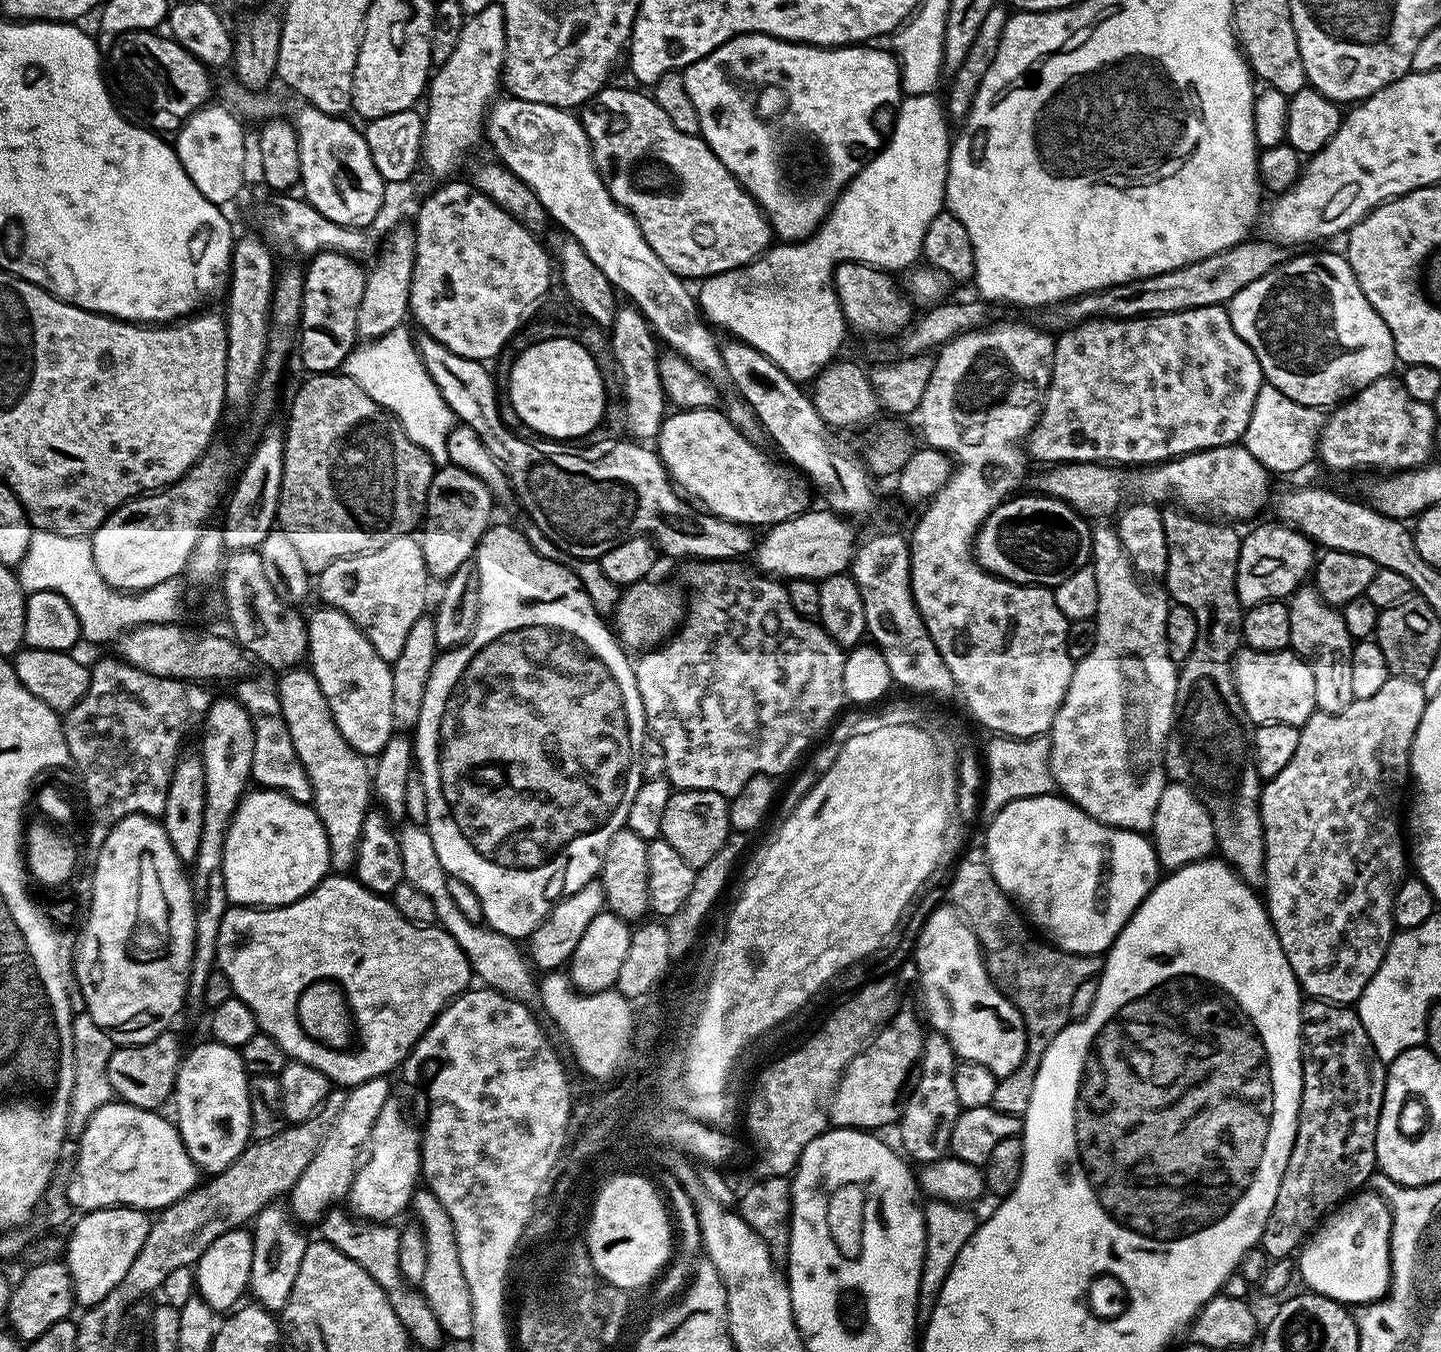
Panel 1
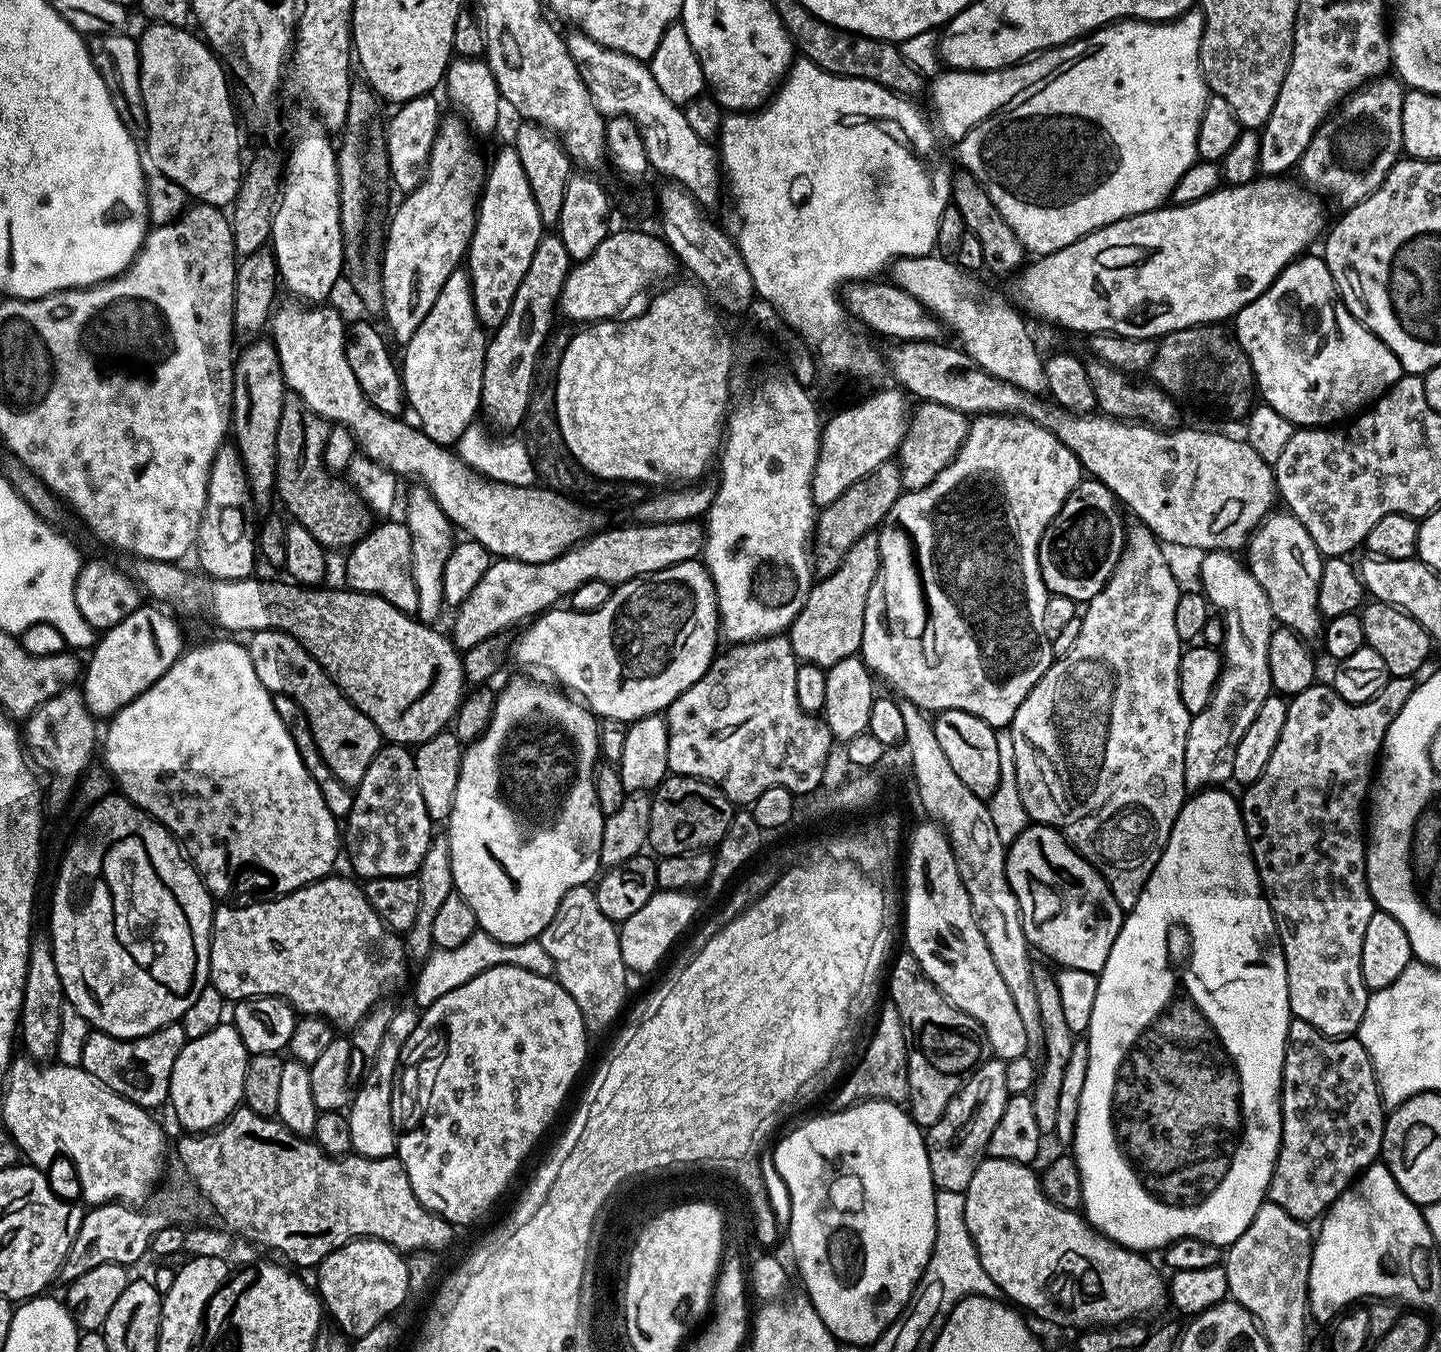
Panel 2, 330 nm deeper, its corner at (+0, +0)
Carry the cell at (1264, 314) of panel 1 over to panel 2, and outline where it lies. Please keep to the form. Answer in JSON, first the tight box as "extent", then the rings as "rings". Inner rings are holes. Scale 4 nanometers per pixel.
{"extent":[1234,255,1402,428],"rings":[[[1301,255],[1286,265],[1261,296],[1236,313],[1234,339],[1248,356],[1255,387],[1259,395],[1260,392],[1264,395],[1263,403],[1293,426],[1315,428],[1347,421],[1367,409],[1399,382],[1402,369],[1396,355],[1350,314],[1323,258],[1308,255]]]}

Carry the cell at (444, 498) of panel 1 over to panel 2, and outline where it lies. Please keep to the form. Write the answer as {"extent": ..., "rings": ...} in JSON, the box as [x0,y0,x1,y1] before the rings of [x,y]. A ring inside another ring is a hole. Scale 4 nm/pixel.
{"extent":[480,234,573,429],"rings":[[[559,234],[541,236],[506,318],[491,333],[484,355],[480,407],[496,428],[519,429],[523,425],[528,404],[534,400],[532,383],[538,377],[538,357],[553,331],[552,319],[558,316],[560,295],[573,263]]]}

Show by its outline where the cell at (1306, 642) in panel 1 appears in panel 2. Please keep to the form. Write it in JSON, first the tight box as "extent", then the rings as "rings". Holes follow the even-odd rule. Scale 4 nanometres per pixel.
{"extent":[1246,510,1326,642],"rings":[[[1287,510],[1273,511],[1252,533],[1246,545],[1247,552],[1248,571],[1254,574],[1258,586],[1266,590],[1273,617],[1306,642],[1312,642],[1315,636],[1317,639],[1326,623],[1318,606],[1318,586],[1325,557],[1321,556],[1318,546],[1314,546],[1314,538],[1306,534],[1306,526]]]}

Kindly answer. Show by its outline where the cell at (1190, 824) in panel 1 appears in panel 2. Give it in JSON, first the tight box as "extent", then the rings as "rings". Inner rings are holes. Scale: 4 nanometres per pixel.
{"extent":[1184,552,1274,793],"rings":[[[1204,552],[1204,561],[1200,564],[1200,584],[1208,603],[1213,609],[1221,612],[1224,625],[1224,643],[1222,645],[1222,664],[1220,679],[1212,689],[1212,697],[1205,708],[1195,713],[1190,722],[1190,730],[1186,734],[1186,754],[1184,755],[1184,787],[1189,793],[1203,792],[1205,788],[1218,788],[1232,780],[1234,770],[1234,750],[1238,750],[1238,742],[1250,722],[1254,722],[1254,714],[1262,707],[1262,702],[1273,695],[1274,689],[1270,678],[1270,634],[1274,627],[1274,617],[1270,610],[1270,602],[1266,598],[1266,590],[1258,586],[1254,574],[1248,571],[1248,565],[1239,555],[1232,552]]]}

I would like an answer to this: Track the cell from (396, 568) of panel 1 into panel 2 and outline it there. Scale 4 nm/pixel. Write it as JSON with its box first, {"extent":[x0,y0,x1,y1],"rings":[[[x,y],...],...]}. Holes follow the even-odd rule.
{"extent":[344,520,418,614],"rings":[[[388,520],[377,528],[369,527],[364,537],[352,545],[347,553],[348,561],[344,564],[344,576],[348,579],[345,581],[354,592],[381,596],[390,602],[390,606],[415,614],[418,610],[418,586],[414,584],[410,530],[407,524],[396,520]]]}

